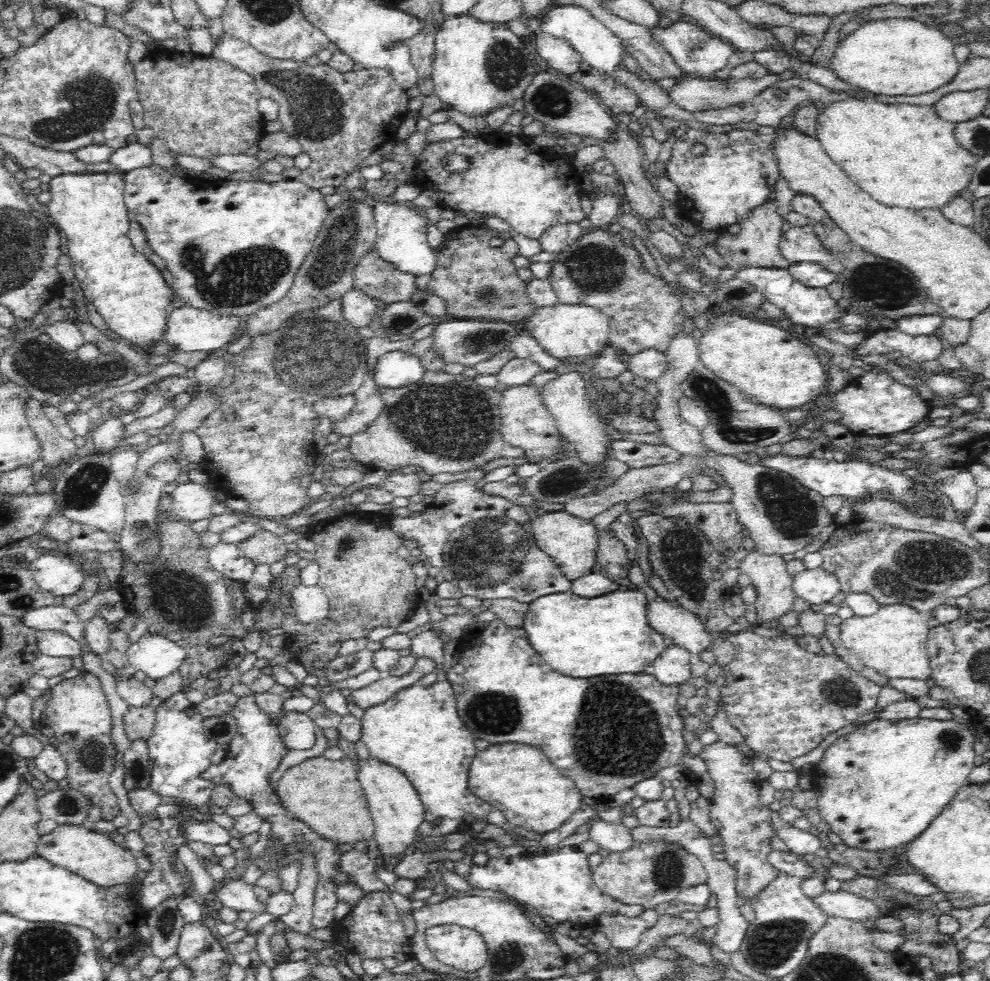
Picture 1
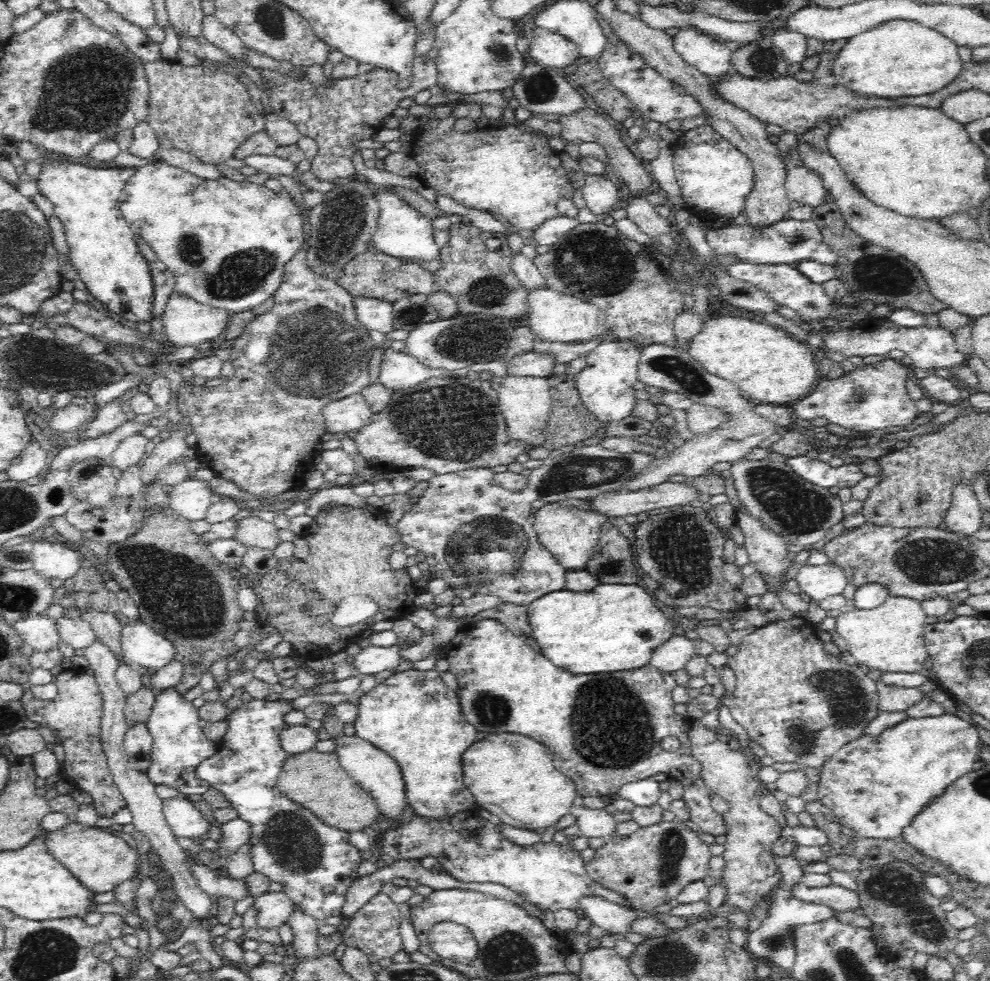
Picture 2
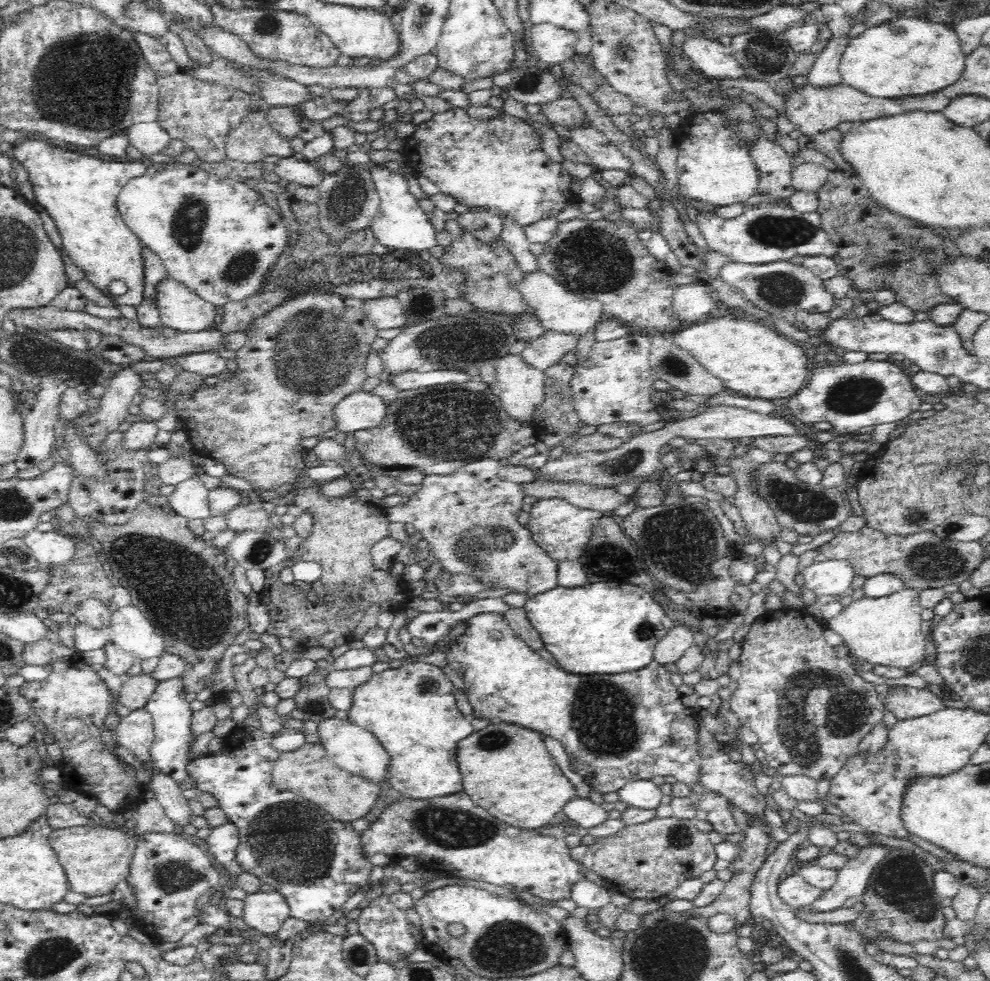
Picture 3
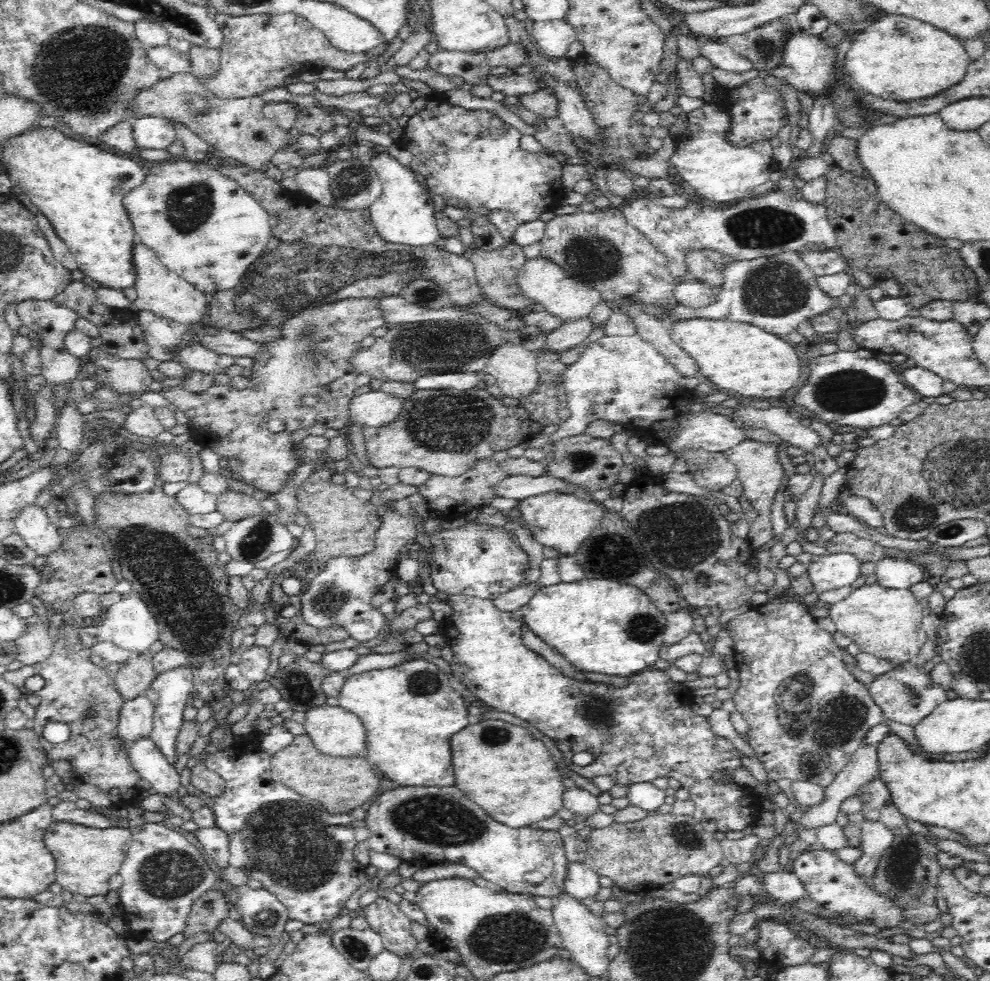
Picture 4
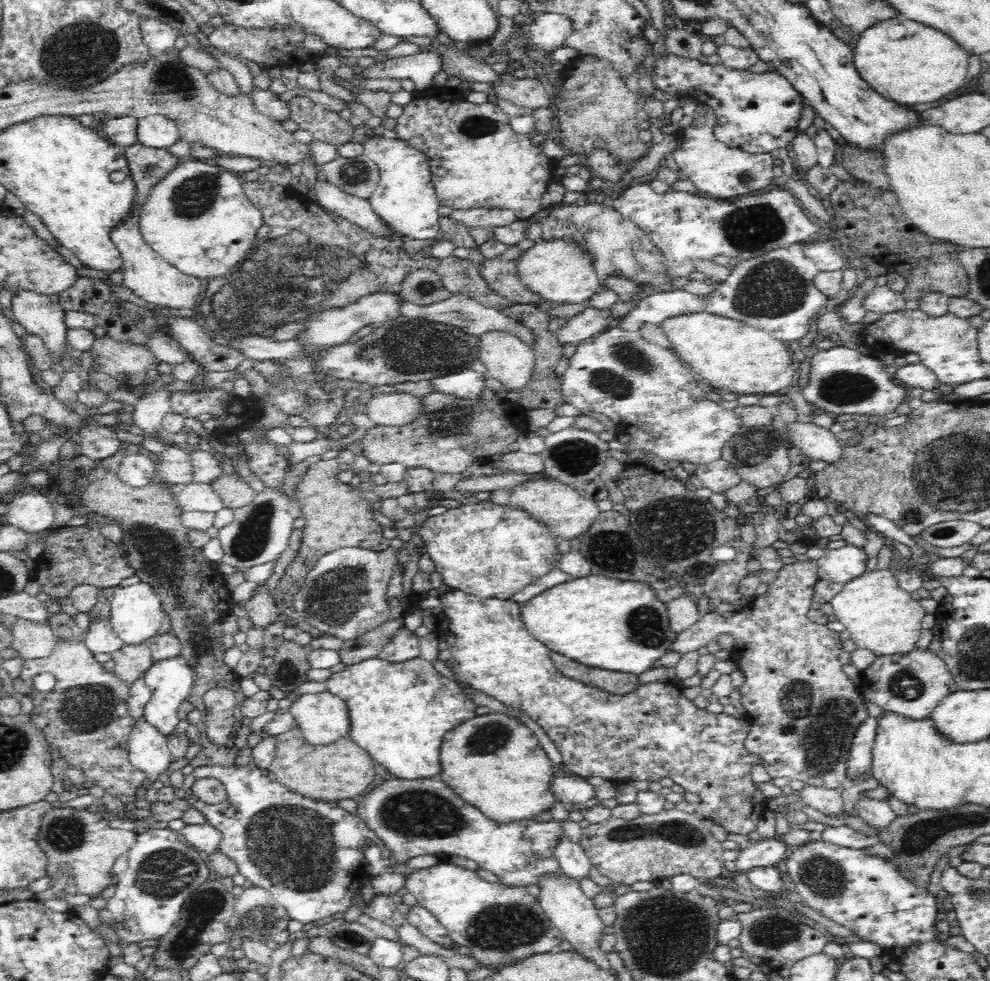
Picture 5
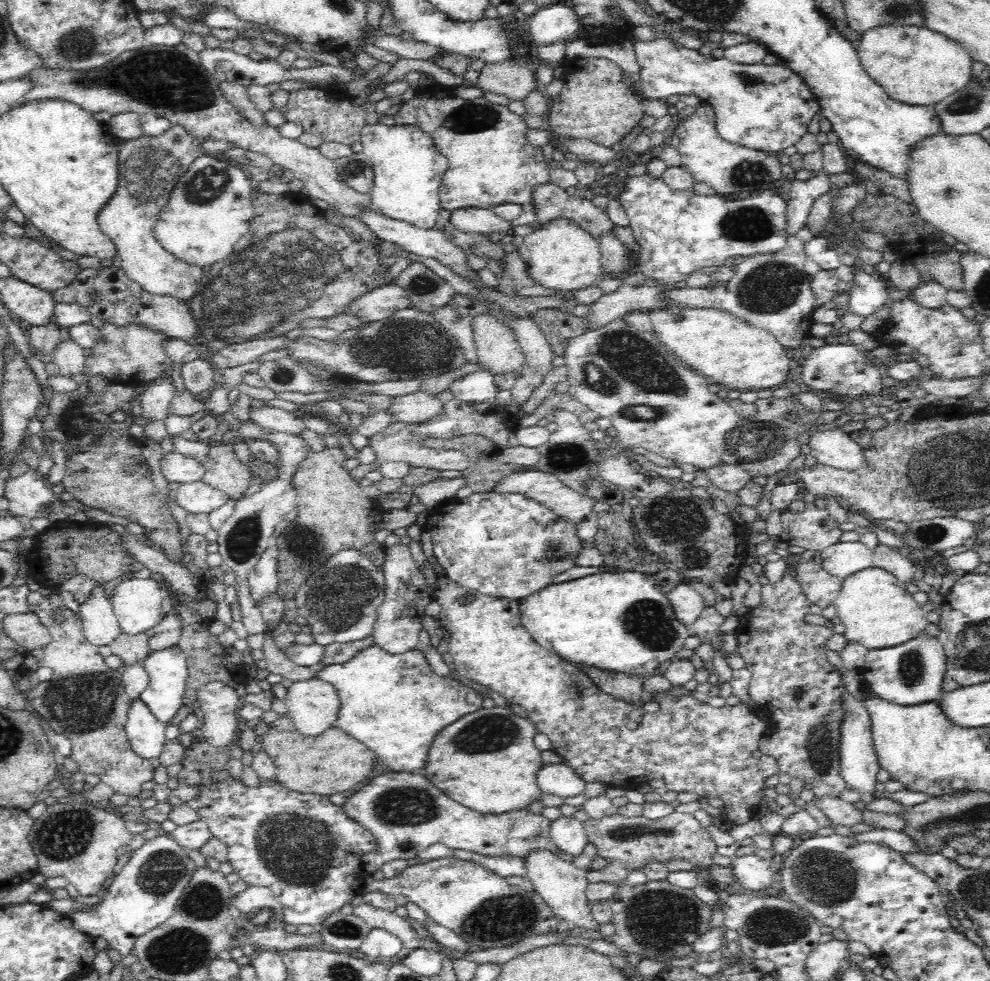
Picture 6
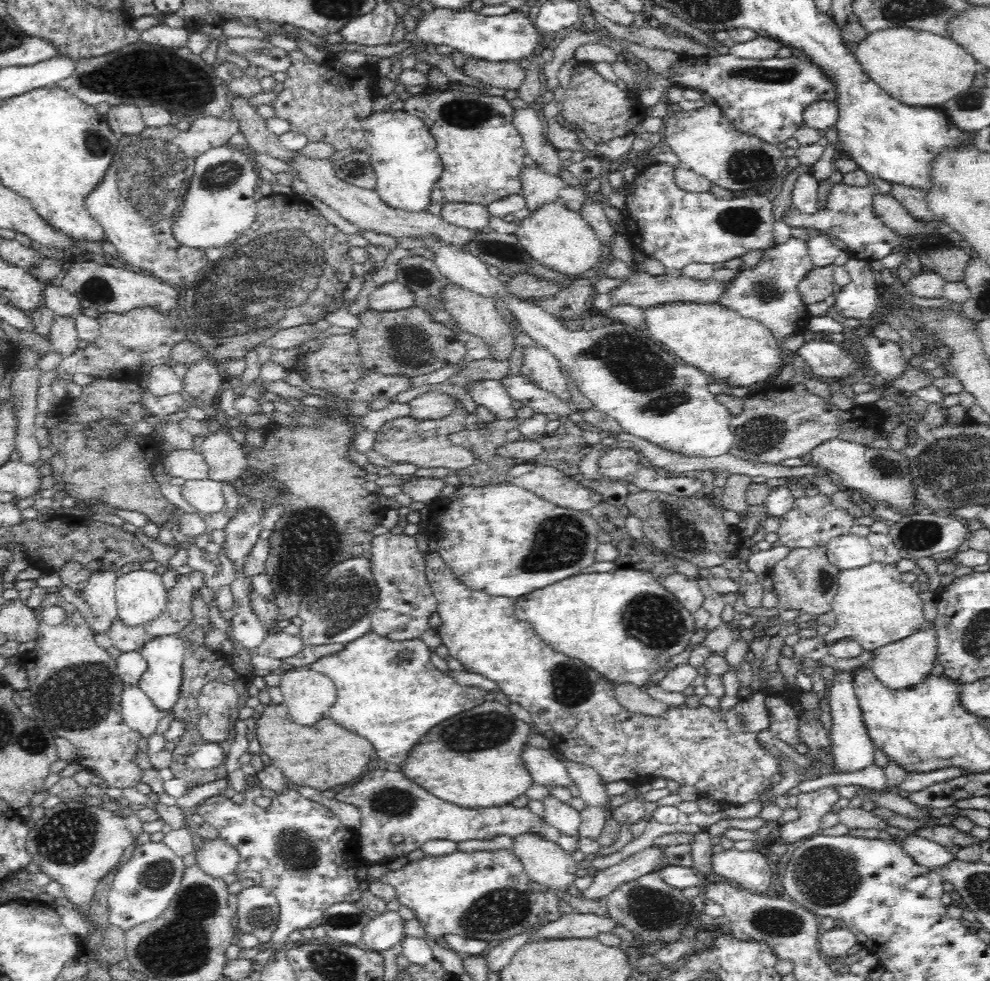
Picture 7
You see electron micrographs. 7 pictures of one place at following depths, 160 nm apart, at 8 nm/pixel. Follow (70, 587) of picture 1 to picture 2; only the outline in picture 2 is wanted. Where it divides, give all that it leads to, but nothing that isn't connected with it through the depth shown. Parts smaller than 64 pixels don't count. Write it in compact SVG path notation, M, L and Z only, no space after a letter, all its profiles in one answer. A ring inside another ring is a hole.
M43 539L34 541L34 546L29 557L33 562L33 569L49 581L68 580L72 578L80 566L80 554L70 550L63 542L42 542Z

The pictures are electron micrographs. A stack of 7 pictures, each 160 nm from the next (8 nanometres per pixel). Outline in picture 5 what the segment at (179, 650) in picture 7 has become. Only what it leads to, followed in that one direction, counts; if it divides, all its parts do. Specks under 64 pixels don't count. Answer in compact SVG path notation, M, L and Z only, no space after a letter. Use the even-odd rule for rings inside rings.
M177 657L155 663L143 678L152 692L150 703L145 709L144 719L168 739L176 732L176 724L179 722L178 709L180 704L188 699L195 682L193 669L186 660Z

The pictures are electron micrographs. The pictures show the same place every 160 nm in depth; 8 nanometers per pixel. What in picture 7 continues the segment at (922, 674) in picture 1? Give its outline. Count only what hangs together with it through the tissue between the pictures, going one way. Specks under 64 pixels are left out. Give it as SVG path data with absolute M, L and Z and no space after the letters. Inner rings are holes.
M872 562L862 568L844 570L839 574L839 589L832 604L836 615L836 628L824 636L826 644L845 639L858 642L863 650L872 650L891 643L905 641L919 632L924 624L922 600L918 591L905 581L894 566Z

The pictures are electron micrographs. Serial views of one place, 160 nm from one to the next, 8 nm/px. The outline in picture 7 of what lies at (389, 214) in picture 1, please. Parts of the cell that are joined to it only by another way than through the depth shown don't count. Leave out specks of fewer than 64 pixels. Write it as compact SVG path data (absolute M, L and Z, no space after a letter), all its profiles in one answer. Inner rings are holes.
M384 110L374 112L363 122L366 148L365 152L370 158L370 165L374 168L377 184L374 191L380 201L389 208L406 213L428 212L428 206L433 201L433 191L444 173L444 164L437 152L437 142L430 129L417 116L402 110Z

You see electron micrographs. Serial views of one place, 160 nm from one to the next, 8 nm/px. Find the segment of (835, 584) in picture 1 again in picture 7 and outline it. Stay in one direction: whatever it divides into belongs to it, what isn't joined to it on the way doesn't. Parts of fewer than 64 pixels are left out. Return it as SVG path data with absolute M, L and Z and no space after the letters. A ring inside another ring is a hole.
M854 533L832 538L825 546L829 564L840 572L862 568L873 562L873 548L867 537Z

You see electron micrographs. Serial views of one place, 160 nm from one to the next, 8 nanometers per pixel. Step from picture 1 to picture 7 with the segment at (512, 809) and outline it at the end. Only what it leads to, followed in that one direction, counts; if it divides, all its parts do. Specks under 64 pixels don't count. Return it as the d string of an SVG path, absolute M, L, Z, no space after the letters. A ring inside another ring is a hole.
M495 701L484 702L434 726L415 746L407 764L398 770L456 806L496 808L524 796L532 786L527 763L522 758L528 736L530 726L516 718L508 706Z

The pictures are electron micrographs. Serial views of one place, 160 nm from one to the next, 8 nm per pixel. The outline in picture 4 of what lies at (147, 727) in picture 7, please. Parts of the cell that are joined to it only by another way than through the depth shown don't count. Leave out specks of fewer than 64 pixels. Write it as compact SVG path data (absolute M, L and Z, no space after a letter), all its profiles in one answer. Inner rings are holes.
M142 738L127 748L132 766L143 778L143 784L160 798L172 798L181 787L181 777L175 767L168 765L163 754L155 747L151 738Z

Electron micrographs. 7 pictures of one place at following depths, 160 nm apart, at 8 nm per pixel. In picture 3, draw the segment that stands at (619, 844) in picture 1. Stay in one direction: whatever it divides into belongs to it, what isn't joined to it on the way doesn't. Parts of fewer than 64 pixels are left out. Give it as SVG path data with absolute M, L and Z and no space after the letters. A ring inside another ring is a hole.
M574 796L563 808L567 823L577 828L590 830L602 825L608 820L608 811L601 805L593 803L588 797Z

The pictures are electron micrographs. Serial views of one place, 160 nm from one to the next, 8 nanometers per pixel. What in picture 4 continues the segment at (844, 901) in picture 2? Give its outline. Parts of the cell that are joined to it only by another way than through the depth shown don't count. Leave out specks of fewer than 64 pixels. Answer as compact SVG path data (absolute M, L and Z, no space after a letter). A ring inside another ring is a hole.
M779 870L770 872L764 876L764 885L768 893L777 902L793 905L796 900L802 900L809 896L806 887L794 872Z

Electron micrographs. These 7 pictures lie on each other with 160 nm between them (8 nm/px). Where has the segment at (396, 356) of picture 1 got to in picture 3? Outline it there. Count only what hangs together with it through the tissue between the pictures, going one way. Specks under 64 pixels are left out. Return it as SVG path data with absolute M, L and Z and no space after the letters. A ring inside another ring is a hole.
M448 369L431 371L405 370L390 374L389 381L400 391L403 391L439 384L463 383L468 382L468 378L470 378L470 375L466 374L466 372Z

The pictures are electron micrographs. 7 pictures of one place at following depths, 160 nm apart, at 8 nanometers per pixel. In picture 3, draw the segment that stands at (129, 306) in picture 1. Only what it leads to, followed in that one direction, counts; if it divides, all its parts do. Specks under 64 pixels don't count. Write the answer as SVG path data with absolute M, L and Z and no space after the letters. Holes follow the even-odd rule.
M38 138L17 144L11 155L26 169L36 203L44 207L56 223L64 252L84 271L85 280L107 296L111 282L123 281L128 290L121 297L114 297L114 304L138 309L143 304L145 290L142 243L124 223L117 199L124 186L132 178L144 174L148 165L133 160L104 161L94 153L82 155L56 149Z

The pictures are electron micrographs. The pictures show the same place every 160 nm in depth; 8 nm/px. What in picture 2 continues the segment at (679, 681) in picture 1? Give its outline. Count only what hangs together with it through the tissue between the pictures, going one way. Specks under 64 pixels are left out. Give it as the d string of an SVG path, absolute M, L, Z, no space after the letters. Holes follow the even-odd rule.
M672 636L651 655L650 665L662 673L686 670L686 664L695 656L694 642L686 636Z

